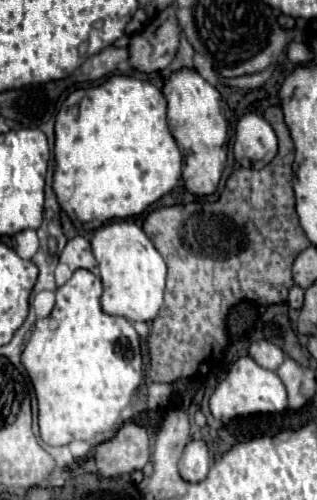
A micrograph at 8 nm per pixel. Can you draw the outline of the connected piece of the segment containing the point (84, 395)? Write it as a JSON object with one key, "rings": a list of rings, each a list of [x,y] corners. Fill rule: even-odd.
{"rings":[[[75,270],[73,276],[57,288],[57,302],[51,314],[35,322],[31,340],[21,354],[21,362],[33,382],[39,404],[39,434],[49,446],[63,446],[73,440],[91,440],[99,432],[115,430],[121,422],[121,410],[129,404],[135,388],[143,380],[139,334],[125,318],[109,316],[101,310],[101,292],[101,280],[95,274],[89,270]],[[117,342],[123,342],[127,356],[119,354]]]}

